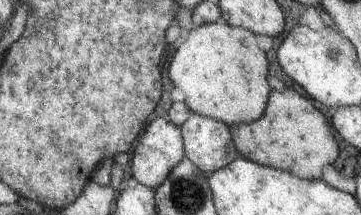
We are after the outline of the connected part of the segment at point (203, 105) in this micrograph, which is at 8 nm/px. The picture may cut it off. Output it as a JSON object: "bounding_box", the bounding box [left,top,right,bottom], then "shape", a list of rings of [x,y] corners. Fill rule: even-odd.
{"bounding_box":[168,22,271,125],"shape":[[[216,22],[192,27],[168,65],[168,77],[185,94],[186,107],[227,125],[250,123],[265,113],[271,90],[266,85],[266,71],[268,59],[258,49],[253,32]]]}

